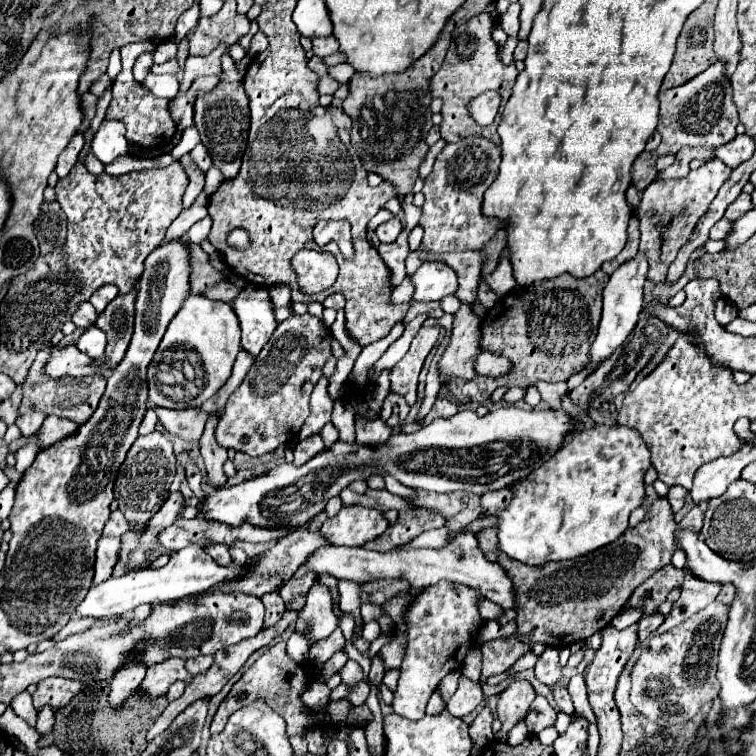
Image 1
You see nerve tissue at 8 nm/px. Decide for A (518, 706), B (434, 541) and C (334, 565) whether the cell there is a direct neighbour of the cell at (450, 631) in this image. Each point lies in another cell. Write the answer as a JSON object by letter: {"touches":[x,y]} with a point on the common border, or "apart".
{"A":"apart","B":"apart","C":{"touches":[457,583]}}

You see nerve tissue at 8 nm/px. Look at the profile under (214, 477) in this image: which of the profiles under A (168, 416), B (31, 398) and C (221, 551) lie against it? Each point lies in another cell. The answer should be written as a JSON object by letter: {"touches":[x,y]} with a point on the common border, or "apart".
{"A":{"touches":[203,428]},"B":"apart","C":"apart"}

